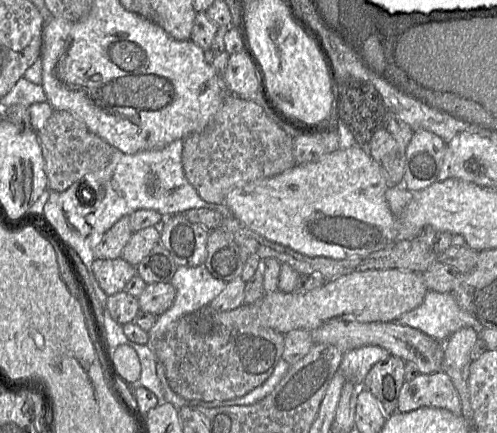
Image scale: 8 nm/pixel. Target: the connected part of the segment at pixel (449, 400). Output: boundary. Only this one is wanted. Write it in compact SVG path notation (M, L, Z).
M444 371L419 374L412 381L404 382L398 397L397 410L405 413L420 407L446 409L462 416L460 396Z

